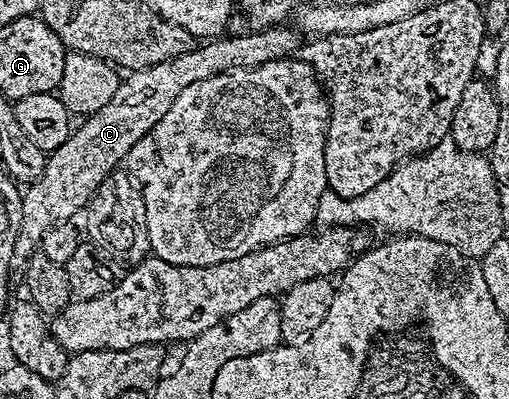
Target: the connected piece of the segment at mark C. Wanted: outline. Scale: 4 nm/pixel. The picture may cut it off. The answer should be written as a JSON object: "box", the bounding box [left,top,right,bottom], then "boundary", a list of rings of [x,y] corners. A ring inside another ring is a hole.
{"box":[18,25,301,255],"boundary":[[[289,25],[269,26],[263,30],[246,32],[241,35],[231,37],[223,35],[206,40],[198,44],[191,52],[181,54],[155,66],[130,72],[120,82],[113,99],[101,111],[86,116],[82,120],[84,122],[81,127],[78,126],[65,143],[50,152],[40,177],[26,186],[28,189],[25,189],[23,193],[25,216],[22,219],[22,230],[19,233],[18,250],[22,254],[25,252],[25,255],[33,253],[54,222],[64,221],[69,215],[82,212],[90,204],[104,179],[120,166],[118,164],[123,157],[130,156],[136,143],[169,113],[170,107],[173,107],[176,102],[176,97],[181,95],[186,87],[192,86],[195,82],[203,82],[205,79],[212,78],[213,75],[229,73],[232,69],[251,69],[269,62],[286,60],[298,50],[296,48],[301,43],[298,33],[289,28]]]}

